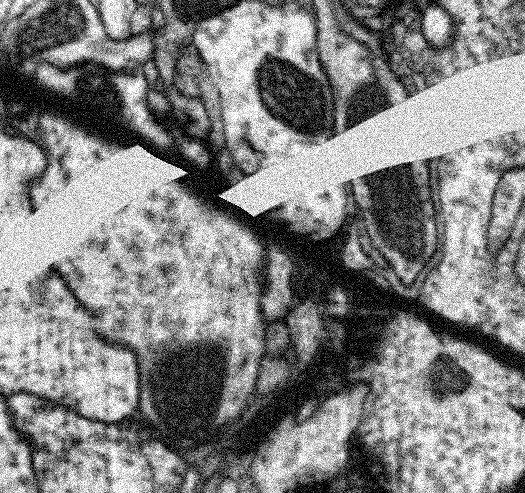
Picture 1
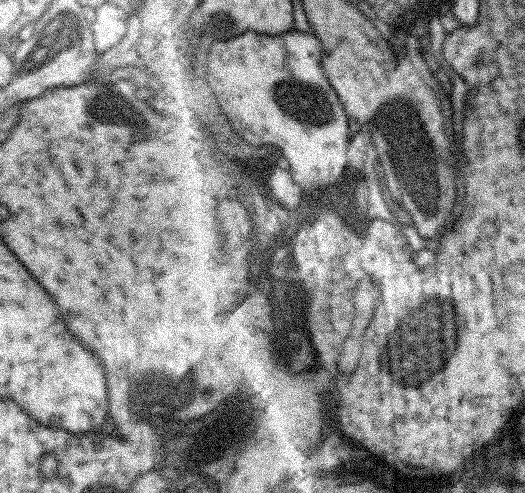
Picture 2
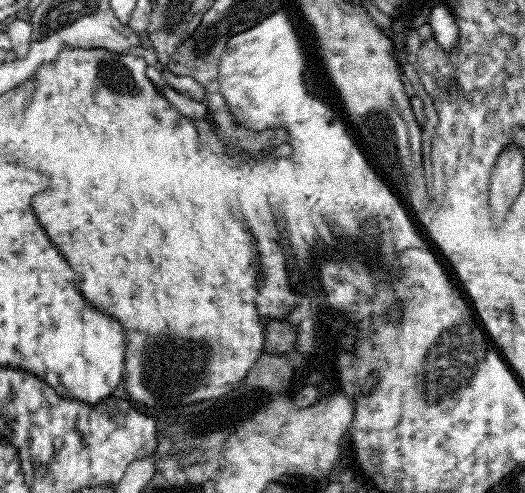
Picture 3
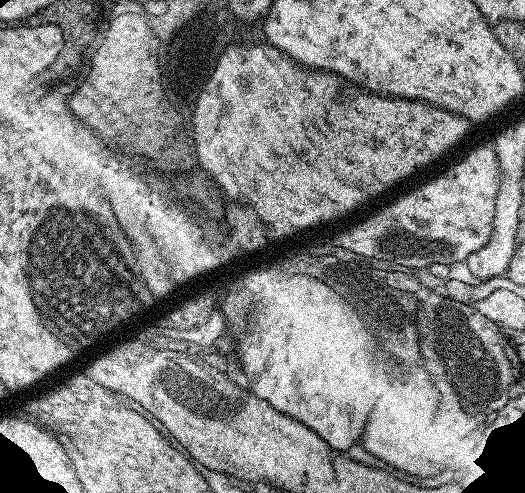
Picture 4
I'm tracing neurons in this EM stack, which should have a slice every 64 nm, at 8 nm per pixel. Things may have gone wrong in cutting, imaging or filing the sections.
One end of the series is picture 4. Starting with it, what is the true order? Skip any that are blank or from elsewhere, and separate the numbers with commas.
4, 2, 3, 1

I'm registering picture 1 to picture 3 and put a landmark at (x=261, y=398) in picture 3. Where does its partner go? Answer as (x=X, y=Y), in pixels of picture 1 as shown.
(x=276, y=410)

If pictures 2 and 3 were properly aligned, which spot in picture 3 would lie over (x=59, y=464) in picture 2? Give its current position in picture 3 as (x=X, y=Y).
(x=81, y=441)

